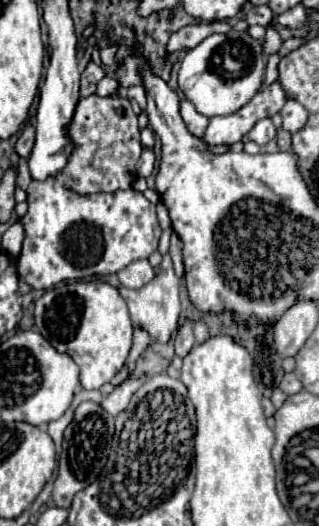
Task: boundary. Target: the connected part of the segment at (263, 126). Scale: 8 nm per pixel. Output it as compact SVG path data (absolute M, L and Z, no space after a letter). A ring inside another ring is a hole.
M264 118L264 120L260 120L250 132L248 132L248 138L252 140L252 142L256 142L256 144L268 144L270 140L274 140L276 138L276 128L274 128L274 124L272 124L272 120L270 118Z

